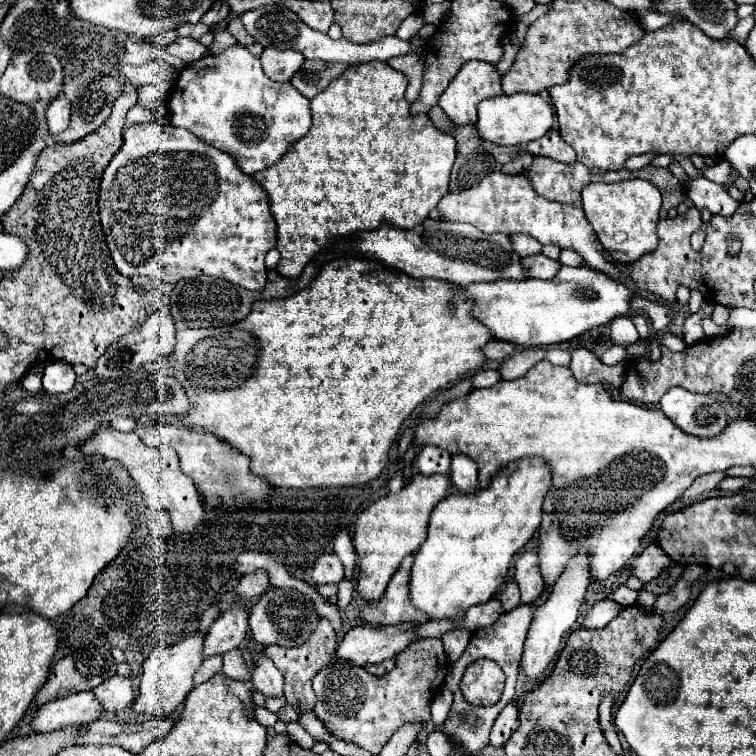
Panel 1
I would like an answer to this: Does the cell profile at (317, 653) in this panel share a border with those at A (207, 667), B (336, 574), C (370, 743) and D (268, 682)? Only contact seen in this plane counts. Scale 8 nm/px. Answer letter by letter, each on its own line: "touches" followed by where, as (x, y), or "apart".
A: apart
B: apart
C: touches (313, 678)
D: touches (276, 668)

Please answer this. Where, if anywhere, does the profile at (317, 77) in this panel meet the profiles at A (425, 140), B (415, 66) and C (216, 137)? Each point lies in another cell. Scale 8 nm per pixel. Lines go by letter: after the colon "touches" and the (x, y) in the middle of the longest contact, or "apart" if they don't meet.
A: touches (330, 83)
B: apart
C: touches (298, 91)

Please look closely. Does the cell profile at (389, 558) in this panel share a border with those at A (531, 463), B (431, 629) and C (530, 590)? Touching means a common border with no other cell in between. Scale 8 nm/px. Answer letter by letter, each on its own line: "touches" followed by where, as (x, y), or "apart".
A: touches (429, 518)
B: apart
C: apart

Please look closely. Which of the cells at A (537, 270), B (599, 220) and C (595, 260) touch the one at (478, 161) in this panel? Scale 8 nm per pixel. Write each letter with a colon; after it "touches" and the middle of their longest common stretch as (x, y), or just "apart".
A: apart
B: apart
C: touches (476, 183)

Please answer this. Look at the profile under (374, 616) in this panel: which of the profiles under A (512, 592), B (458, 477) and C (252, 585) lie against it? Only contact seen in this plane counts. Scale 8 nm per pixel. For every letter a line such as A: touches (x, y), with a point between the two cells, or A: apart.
A: apart
B: apart
C: apart

